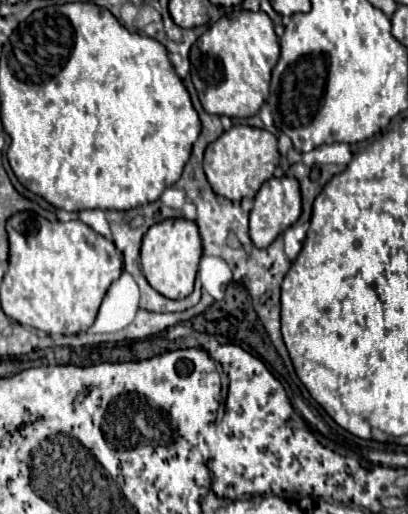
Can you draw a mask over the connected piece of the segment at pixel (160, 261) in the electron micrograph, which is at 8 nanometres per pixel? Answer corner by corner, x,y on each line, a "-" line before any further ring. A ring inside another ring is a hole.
170,218
160,224
154,224
144,234
140,266
142,266
142,274
146,276
148,284
156,292
160,292
166,298
176,300
176,298
186,298
188,294
192,294
200,256
202,256
202,240
198,234
198,226
184,218
178,218
178,220

